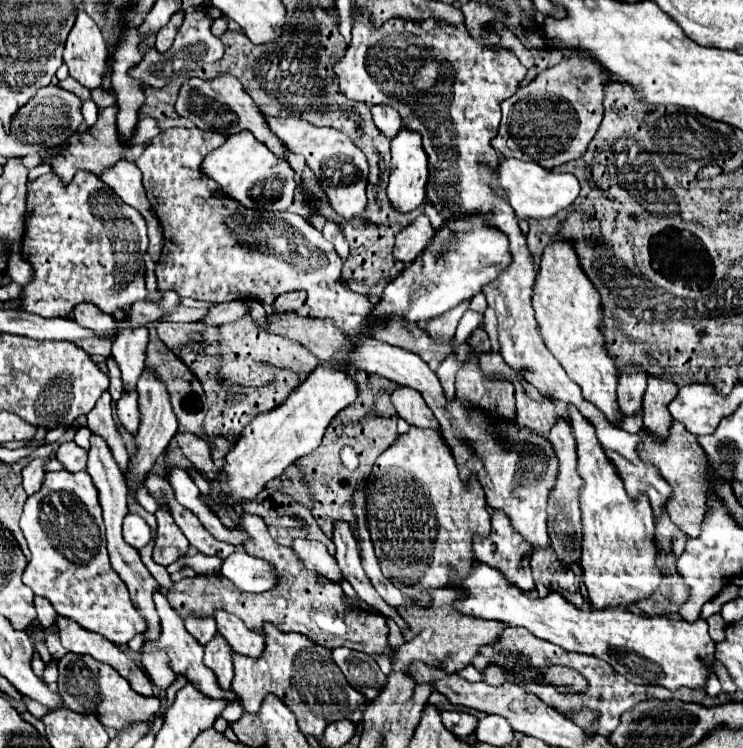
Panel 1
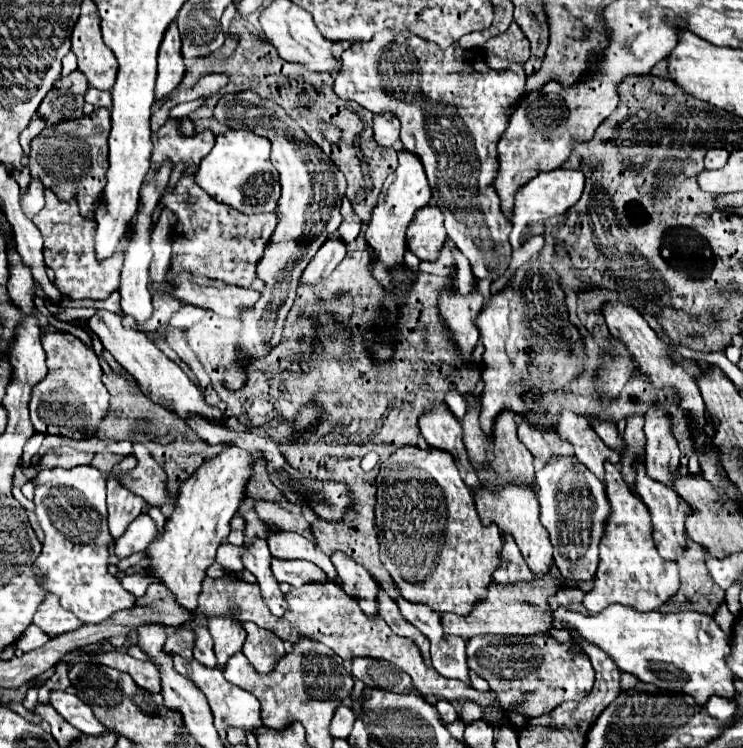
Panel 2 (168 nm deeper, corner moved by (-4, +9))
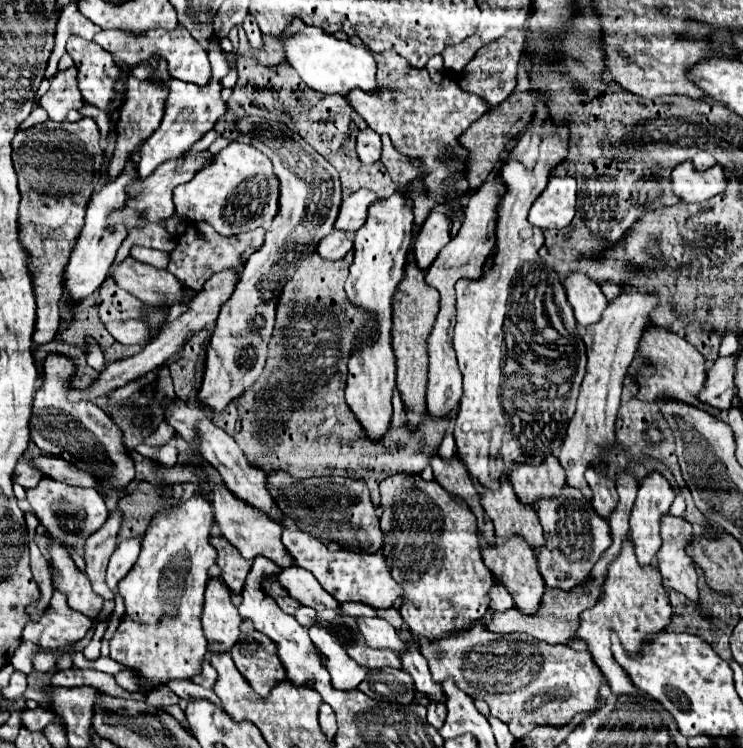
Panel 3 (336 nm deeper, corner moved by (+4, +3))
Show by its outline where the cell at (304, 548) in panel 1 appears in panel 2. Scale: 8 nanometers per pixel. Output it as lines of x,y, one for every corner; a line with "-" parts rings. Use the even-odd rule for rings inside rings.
333,552
331,562
337,570
337,576
341,578
341,588
347,594
359,596
359,600
365,602
361,606
363,606
363,610
367,610
367,614
377,614
377,606
373,600
377,596
377,586
375,586
375,580
371,578
371,574
361,564
347,558
347,554
343,554
343,552

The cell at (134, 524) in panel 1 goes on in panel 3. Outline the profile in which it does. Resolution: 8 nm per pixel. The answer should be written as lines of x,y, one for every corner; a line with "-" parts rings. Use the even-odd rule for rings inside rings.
131,538
131,540
123,540
111,560
109,560
109,566
107,566
107,576
105,576
105,582
111,590
117,588
119,580
127,576
127,572
133,568
137,556
139,556
139,548
141,548
141,538

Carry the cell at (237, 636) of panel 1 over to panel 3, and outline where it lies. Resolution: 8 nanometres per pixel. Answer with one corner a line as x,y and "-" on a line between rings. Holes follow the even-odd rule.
253,632
253,640
257,644
257,652
243,654
243,650
251,650
251,648
247,648
245,642
237,642
231,650
231,658
237,670
243,674
243,678
251,684
251,688
259,696
267,698
271,688
277,684
277,680
279,678
281,682
287,680
287,674
275,652
275,644
261,632

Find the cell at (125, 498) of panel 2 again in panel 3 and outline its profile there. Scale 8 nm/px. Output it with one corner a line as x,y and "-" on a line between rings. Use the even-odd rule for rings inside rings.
115,510
107,518
105,526
99,528
95,534
91,534
89,540
85,540
85,574
103,600
113,600
113,592
105,584
105,568
109,556
117,546
115,542
119,526
121,526
121,514

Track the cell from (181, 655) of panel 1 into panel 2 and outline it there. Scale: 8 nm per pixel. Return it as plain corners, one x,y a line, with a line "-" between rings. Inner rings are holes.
191,660
191,662
185,662
185,672
181,672
181,674
187,676
189,680
193,680
199,686
199,690
205,694
217,730
223,730
227,726
237,726
237,728
251,732
253,728
257,728
261,724
259,700
255,696
251,696
251,692
247,692
235,684
229,684
225,680
221,668
203,668
203,664
199,664
197,660

